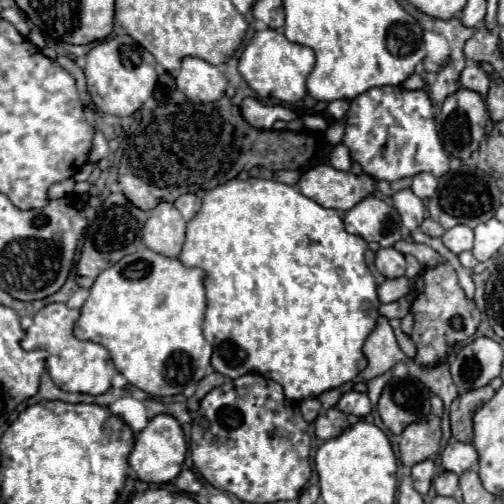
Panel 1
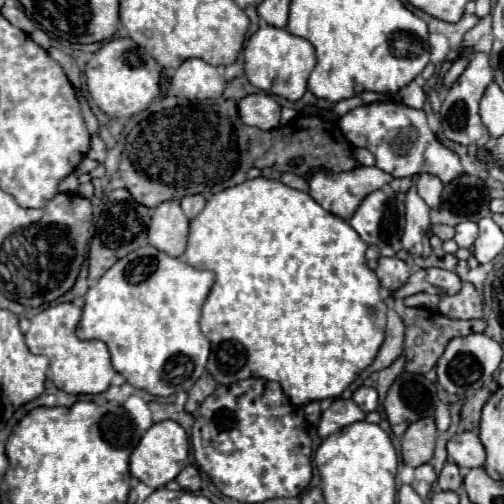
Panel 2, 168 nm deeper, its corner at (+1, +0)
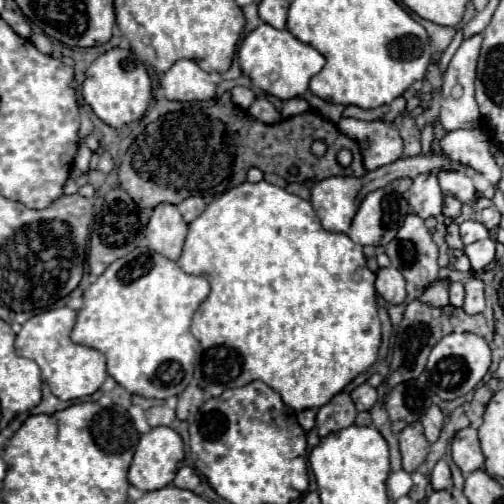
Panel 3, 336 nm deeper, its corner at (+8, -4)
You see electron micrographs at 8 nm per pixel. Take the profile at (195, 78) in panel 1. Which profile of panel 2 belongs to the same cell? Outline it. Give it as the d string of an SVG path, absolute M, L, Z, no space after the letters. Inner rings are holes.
M187 59L171 79L171 93L183 99L217 99L225 89L219 69L203 59Z

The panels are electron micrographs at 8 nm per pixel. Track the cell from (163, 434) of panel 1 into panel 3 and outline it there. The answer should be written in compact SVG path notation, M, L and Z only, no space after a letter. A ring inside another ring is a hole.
M154 427L150 433L142 435L136 445L134 459L132 459L132 465L128 471L128 481L134 487L138 487L140 491L162 489L172 483L182 459L184 459L184 443L182 443L180 435L170 427Z

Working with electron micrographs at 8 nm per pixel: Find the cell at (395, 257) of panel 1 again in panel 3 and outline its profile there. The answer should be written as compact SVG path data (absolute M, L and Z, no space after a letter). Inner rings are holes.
M384 267L376 273L376 291L386 303L402 303L406 299L406 281L398 269Z

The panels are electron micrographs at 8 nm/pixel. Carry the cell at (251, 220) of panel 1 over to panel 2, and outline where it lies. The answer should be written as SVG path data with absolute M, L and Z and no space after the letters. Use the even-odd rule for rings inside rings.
M257 177L257 179L247 179L235 187L215 193L207 201L205 209L191 221L189 243L187 243L187 251L183 255L183 259L191 267L209 269L217 275L215 285L205 301L203 313L201 313L201 331L211 343L207 371L213 375L213 379L221 385L229 385L229 383L249 379L249 377L263 377L269 381L277 381L283 385L283 391L287 393L287 397L291 399L293 405L307 405L311 401L339 397L359 377L359 373L373 363L373 359L385 339L387 307L379 293L381 291L379 279L365 263L365 251L367 251L367 243L357 235L357 231L347 221L343 221L341 217L335 217L333 213L327 213L309 193L291 189L291 187L283 185L281 181Z

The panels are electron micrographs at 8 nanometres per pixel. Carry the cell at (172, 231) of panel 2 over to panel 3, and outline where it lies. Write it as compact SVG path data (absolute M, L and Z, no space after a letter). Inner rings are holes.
M162 203L152 211L148 227L146 227L148 247L152 251L176 261L184 247L186 229L188 229L188 225L180 217L178 207Z

